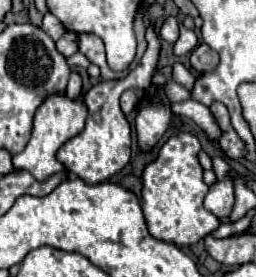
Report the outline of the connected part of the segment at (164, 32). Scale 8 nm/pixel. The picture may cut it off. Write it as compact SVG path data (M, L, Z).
M171 16L171 18L165 20L165 24L161 28L161 38L167 40L167 42L171 42L171 44L177 42L177 38L179 38L179 24L177 24L175 16Z

